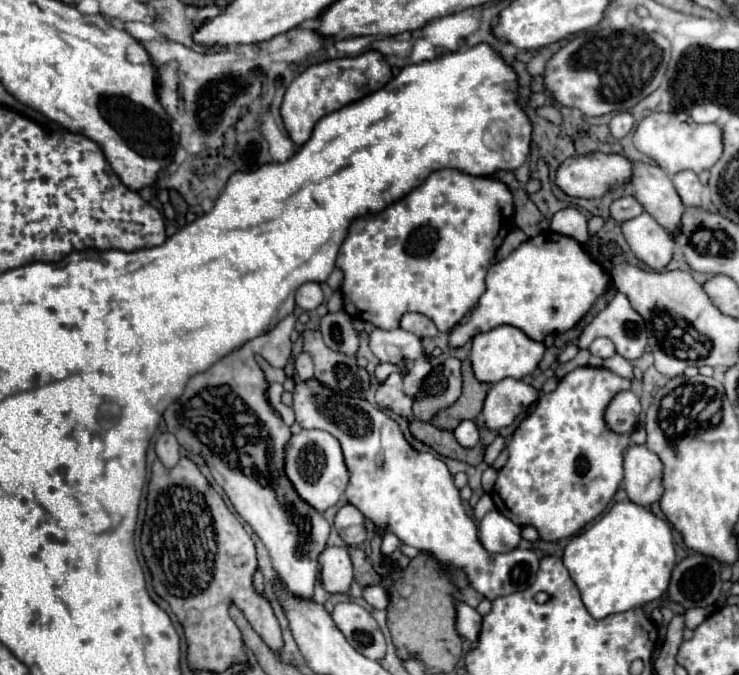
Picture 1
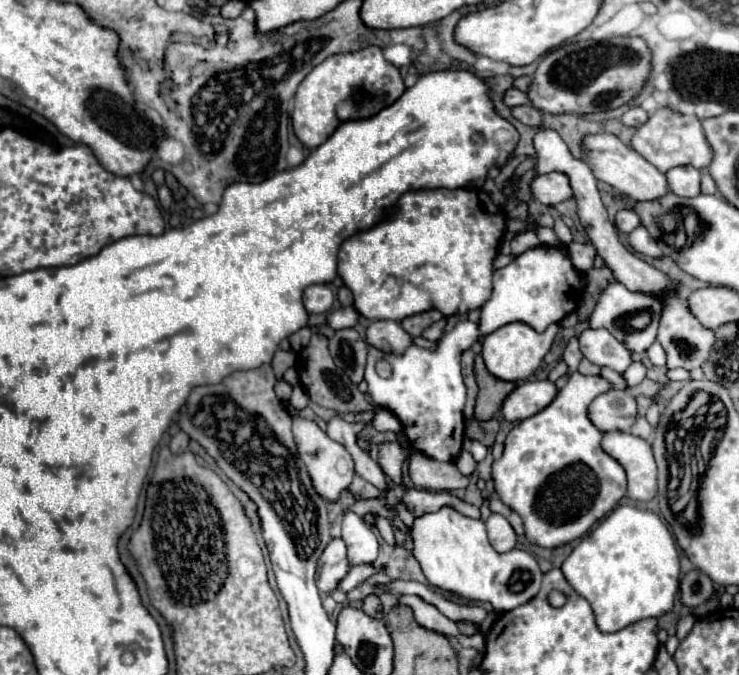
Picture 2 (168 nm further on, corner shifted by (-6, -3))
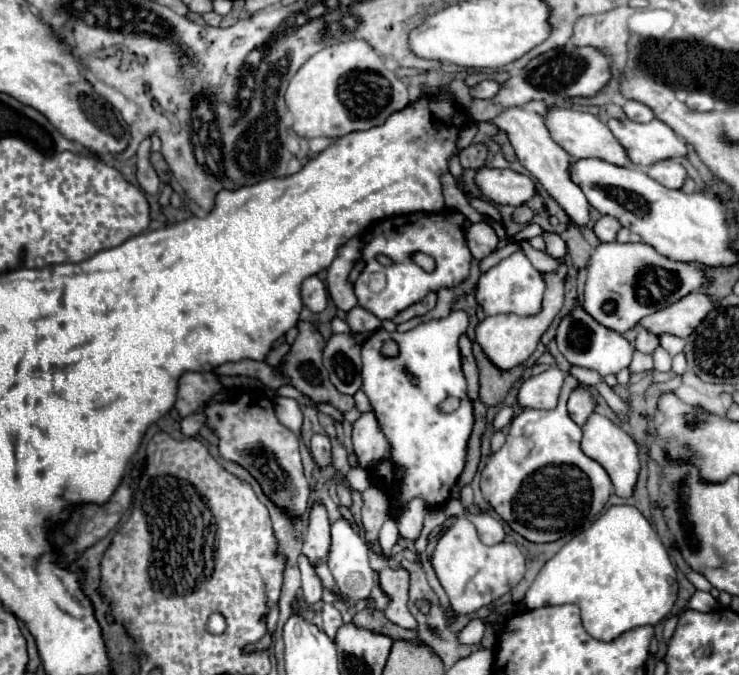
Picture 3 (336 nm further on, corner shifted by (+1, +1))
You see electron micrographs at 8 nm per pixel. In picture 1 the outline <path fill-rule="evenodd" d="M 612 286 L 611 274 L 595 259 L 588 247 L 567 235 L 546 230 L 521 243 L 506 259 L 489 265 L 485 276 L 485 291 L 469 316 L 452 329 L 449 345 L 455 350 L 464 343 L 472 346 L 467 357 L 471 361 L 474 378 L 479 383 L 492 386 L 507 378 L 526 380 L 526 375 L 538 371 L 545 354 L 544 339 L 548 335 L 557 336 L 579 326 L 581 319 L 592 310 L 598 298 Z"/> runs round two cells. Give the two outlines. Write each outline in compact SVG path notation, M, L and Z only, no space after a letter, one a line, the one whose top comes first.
M546 230L521 243L506 259L489 265L485 276L485 291L469 316L452 329L449 345L458 350L460 345L468 345L480 332L486 333L500 325L512 325L530 336L533 341L544 342L548 335L557 336L570 331L574 326L579 326L581 319L592 310L598 298L612 286L611 274L595 259L588 247L567 235Z
M500 325L486 333L480 332L472 338L469 347L472 346L470 354L467 353L474 373L474 378L479 383L487 383L492 386L502 379L512 378L526 380L532 371L538 371L539 363L545 354L543 342L533 341L512 325Z

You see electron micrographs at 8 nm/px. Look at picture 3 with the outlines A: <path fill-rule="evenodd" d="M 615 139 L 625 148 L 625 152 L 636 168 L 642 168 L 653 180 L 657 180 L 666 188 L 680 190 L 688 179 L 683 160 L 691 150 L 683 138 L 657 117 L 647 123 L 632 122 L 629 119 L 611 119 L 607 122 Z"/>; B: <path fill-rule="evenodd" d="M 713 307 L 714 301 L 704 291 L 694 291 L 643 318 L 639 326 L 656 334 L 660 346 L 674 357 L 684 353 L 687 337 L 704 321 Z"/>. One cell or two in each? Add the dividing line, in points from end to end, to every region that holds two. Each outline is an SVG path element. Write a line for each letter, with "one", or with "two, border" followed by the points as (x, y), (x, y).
A: two, border (682, 160), (675, 158), (661, 159), (652, 163), (645, 170)
B: two, border (657, 336), (660, 333), (668, 332), (686, 338)

